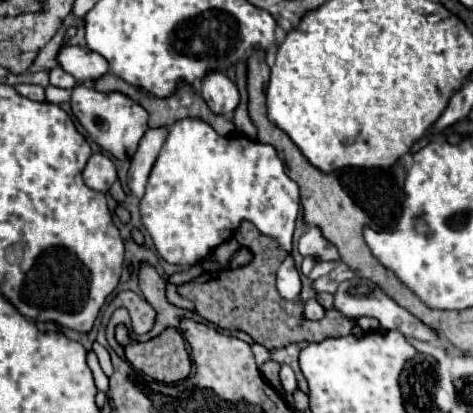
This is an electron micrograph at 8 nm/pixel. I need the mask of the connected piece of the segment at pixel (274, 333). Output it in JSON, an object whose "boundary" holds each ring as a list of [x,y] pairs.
{"boundary":[[[247,220],[239,224],[235,238],[243,248],[251,250],[253,258],[249,264],[241,268],[221,270],[219,278],[209,278],[209,280],[199,278],[179,286],[179,294],[195,302],[195,310],[201,318],[213,324],[221,324],[221,328],[225,330],[241,330],[269,350],[277,350],[293,342],[323,342],[327,338],[341,338],[351,334],[353,322],[343,320],[339,312],[327,310],[323,320],[313,322],[305,318],[303,314],[305,304],[301,298],[295,298],[295,300],[281,298],[275,286],[275,272],[287,254],[279,248],[279,244],[275,244],[275,238],[263,236]]]}

